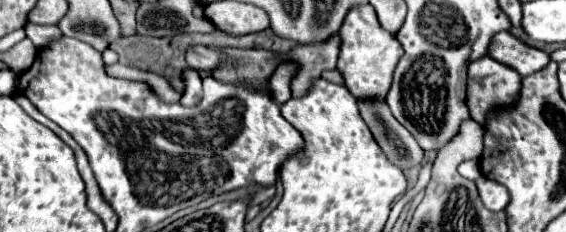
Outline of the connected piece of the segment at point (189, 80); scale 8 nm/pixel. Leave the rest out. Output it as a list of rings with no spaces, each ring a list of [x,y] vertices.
[[[188,68],[180,74],[182,82],[184,82],[184,92],[180,98],[182,106],[196,106],[202,98],[202,80],[200,74],[194,68]]]

